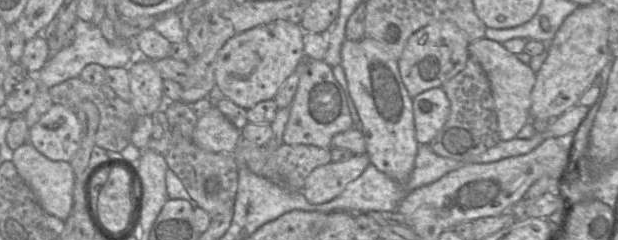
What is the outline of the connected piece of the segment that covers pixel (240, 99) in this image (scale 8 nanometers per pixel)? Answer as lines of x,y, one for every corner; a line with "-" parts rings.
276,20
248,29
227,40
218,51
215,59
214,76
215,87
218,93
246,110
254,107
261,101
274,99
285,80
305,58
304,33
298,24
285,20

